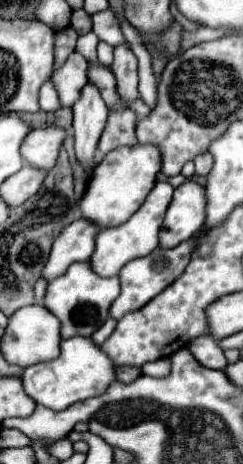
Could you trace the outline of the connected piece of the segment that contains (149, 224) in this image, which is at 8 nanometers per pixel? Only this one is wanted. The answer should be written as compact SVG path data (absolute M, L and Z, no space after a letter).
M158 182L154 186L154 190L148 194L146 202L140 206L140 210L136 214L132 214L130 220L126 220L124 224L112 226L112 228L102 228L98 232L96 250L92 254L92 266L94 266L96 274L118 276L118 272L124 264L128 264L134 258L148 256L158 246L158 232L164 222L164 214L168 210L172 194L174 194L174 188L170 182Z

